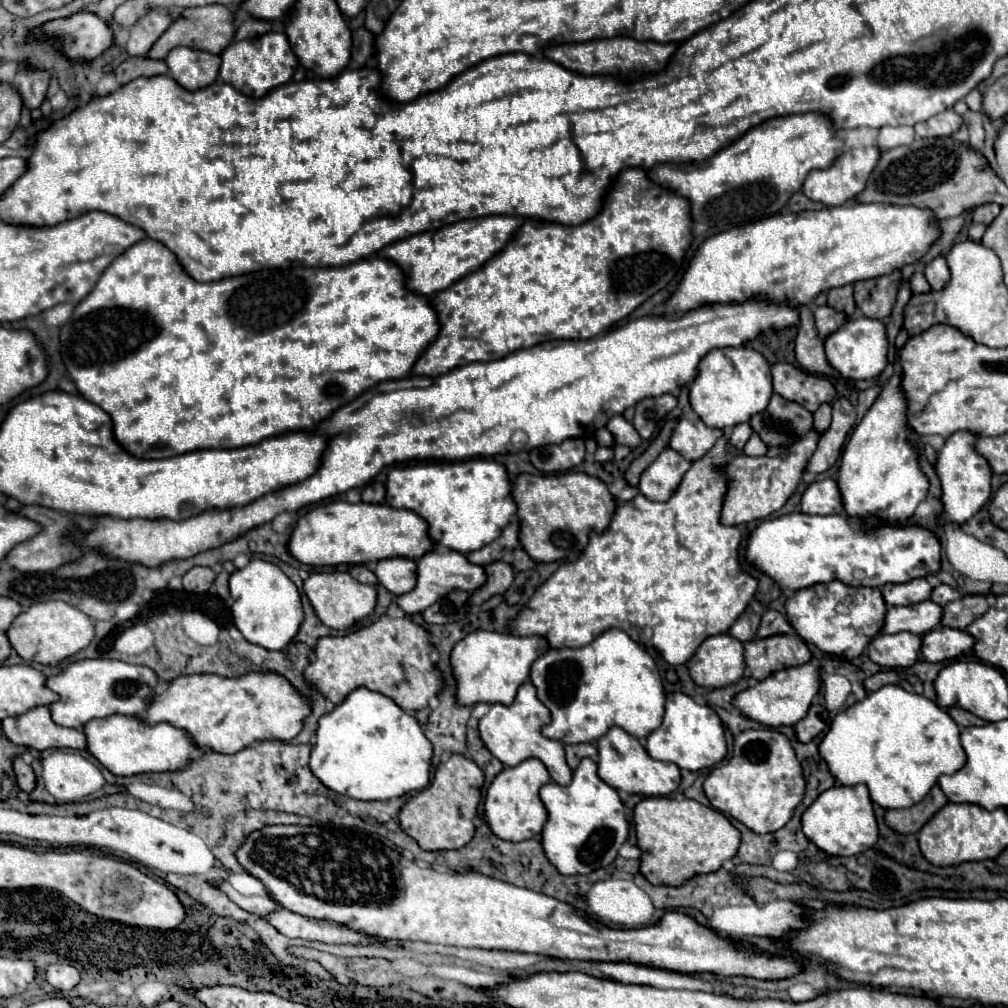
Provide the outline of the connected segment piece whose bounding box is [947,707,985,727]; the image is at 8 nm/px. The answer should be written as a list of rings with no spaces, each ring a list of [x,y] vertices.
[[[949,707],[949,709],[947,709],[947,713],[949,713],[949,715],[955,719],[955,723],[957,723],[957,725],[961,725],[961,727],[983,725],[983,723],[985,723],[983,719],[979,719],[977,715],[973,715],[973,713],[969,713],[969,711],[961,709],[961,707]]]

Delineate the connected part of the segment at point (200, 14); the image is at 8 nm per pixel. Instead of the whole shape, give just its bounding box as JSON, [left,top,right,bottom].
[147,5,233,59]

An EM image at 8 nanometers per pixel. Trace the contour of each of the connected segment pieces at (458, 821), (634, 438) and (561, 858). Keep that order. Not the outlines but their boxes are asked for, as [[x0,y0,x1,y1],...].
[[399,755,485,851],[607,415,641,447],[541,759,629,875]]

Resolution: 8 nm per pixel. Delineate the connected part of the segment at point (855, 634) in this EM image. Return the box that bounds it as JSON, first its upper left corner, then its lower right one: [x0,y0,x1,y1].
[785,581,887,659]

